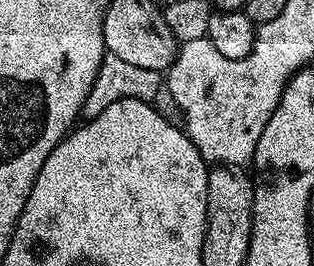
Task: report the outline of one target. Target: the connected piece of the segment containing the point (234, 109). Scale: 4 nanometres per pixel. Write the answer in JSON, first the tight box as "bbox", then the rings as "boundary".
{"bbox":[165,17,298,167],"boundary":[[[275,17],[256,26],[254,47],[243,58],[221,57],[221,53],[206,41],[182,44],[173,65],[165,72],[165,78],[167,91],[183,114],[182,126],[193,145],[197,145],[203,160],[208,165],[243,167],[253,153],[258,152],[269,119],[276,112],[277,105],[282,103],[284,89],[290,86],[292,76],[298,71],[295,65],[295,23]]]}

